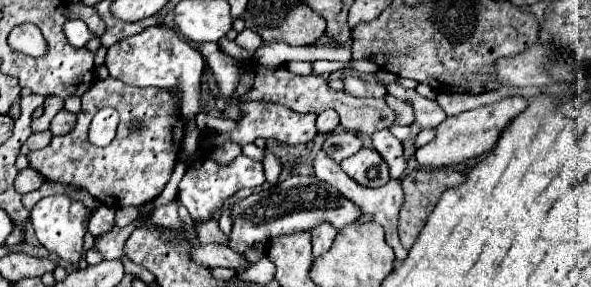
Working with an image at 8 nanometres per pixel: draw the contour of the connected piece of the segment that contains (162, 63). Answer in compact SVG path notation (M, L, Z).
M147 27L139 35L127 37L107 51L105 61L109 75L127 85L135 87L159 87L159 89L179 89L183 99L185 115L199 113L199 87L205 61L197 49L193 49L187 41L179 39L179 35L169 27Z

